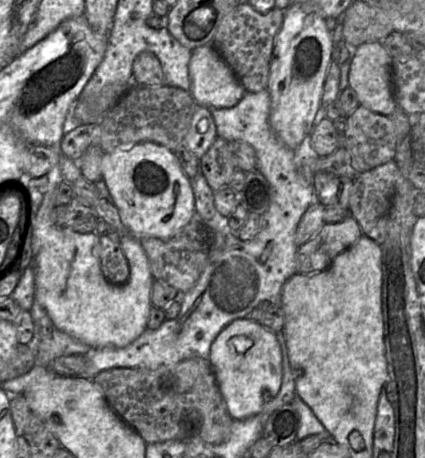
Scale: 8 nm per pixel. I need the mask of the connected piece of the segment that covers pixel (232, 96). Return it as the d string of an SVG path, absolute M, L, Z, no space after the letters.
M212 44L192 51L189 78L191 96L198 105L207 108L231 108L246 93L235 73Z

